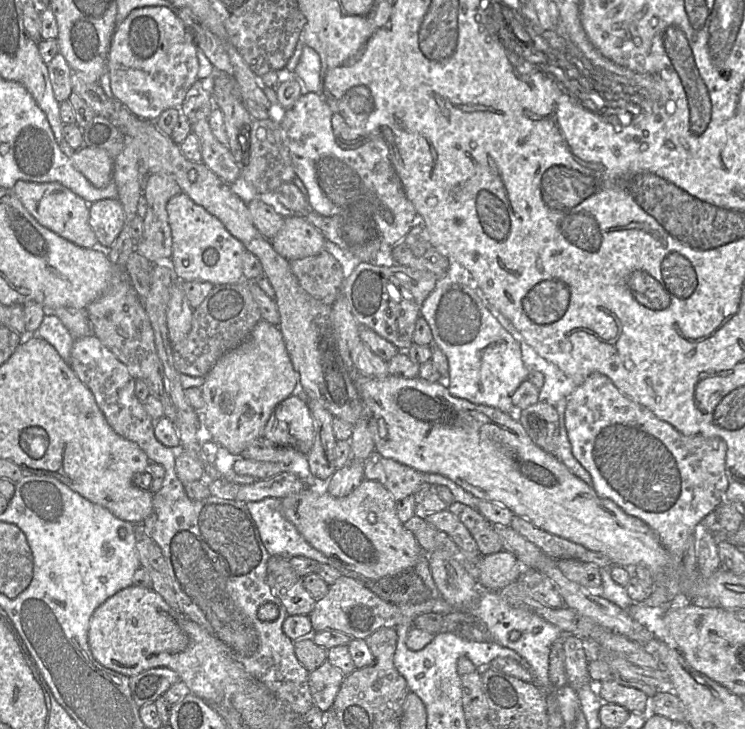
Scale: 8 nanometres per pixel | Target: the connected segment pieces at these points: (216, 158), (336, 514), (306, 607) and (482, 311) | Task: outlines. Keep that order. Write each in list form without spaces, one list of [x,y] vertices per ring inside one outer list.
[[[208,119],[191,124],[191,132],[199,140],[202,162],[226,183],[235,182],[240,177],[241,167],[229,147],[220,143],[214,136]]]
[[[365,478],[350,494],[340,498],[334,497],[326,491],[306,487],[298,493],[282,498],[281,511],[283,516],[316,550],[342,568],[375,581],[414,568],[422,553],[414,534],[404,527],[397,516],[396,503],[392,494],[380,482]]]
[[[270,556],[266,581],[289,615],[309,615],[313,610],[316,600],[304,587],[302,577],[296,574],[289,558]]]
[[[453,283],[435,288],[424,300],[420,316],[431,328],[433,345],[448,359],[447,389],[457,398],[491,406],[517,418],[512,395],[527,379],[519,343],[488,310],[476,289]]]

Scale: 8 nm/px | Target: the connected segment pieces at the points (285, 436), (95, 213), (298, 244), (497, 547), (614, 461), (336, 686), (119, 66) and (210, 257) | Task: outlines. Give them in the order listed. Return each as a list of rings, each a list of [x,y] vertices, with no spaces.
[[[291,395],[280,402],[267,421],[262,437],[307,455],[315,438],[313,418],[307,401]]]
[[[104,198],[89,206],[89,225],[98,243],[111,247],[124,225],[123,206],[118,199]]]
[[[284,213],[284,223],[270,240],[275,251],[289,261],[315,255],[324,249],[325,237],[304,216]]]
[[[453,501],[447,509],[468,529],[475,539],[481,556],[493,554],[503,549],[494,525],[476,508]]]
[[[600,373],[591,374],[582,384],[576,386],[575,390],[567,398],[565,427],[573,456],[591,475],[592,487],[597,494],[612,500],[628,515],[645,522],[656,533],[661,544],[672,557],[672,568],[674,571],[677,572],[679,577],[682,577],[681,561],[688,538],[699,528],[701,521],[725,501],[725,493],[729,485],[729,478],[725,470],[727,450],[725,441],[720,438],[683,435],[671,424],[656,417],[649,409],[623,395],[607,376]]]
[[[327,659],[318,668],[309,672],[308,683],[314,705],[322,712],[332,708],[345,675]]]
[[[136,8],[116,27],[108,52],[107,69],[117,102],[136,116],[155,122],[164,110],[180,108],[187,92],[197,81],[197,46],[191,33],[171,8]]]
[[[187,194],[173,196],[166,206],[172,233],[171,261],[178,280],[207,281],[213,285],[242,281],[244,244],[235,238],[214,215],[196,204]]]

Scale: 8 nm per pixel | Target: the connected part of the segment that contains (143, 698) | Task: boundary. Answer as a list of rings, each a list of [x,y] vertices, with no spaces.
[[[167,667],[145,670],[129,678],[133,700],[138,707],[154,701],[163,695],[173,684],[179,682],[180,676]]]

